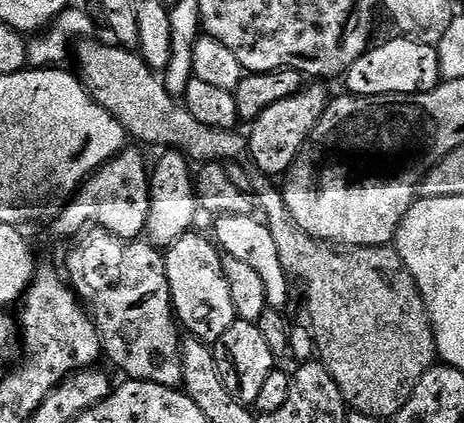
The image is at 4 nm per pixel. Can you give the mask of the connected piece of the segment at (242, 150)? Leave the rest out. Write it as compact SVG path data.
M85 38L78 43L80 44L77 48L78 77L89 94L122 124L123 129L134 141L137 139L145 144L163 146L159 148L174 148L184 153L190 161L199 164L240 161L248 155L248 137L244 133L239 134L240 131L237 130L209 128L201 120L197 120L192 113L189 113L186 105L172 97L162 79L144 61L141 54L126 50L118 44L109 43L109 45L95 41L93 38Z

